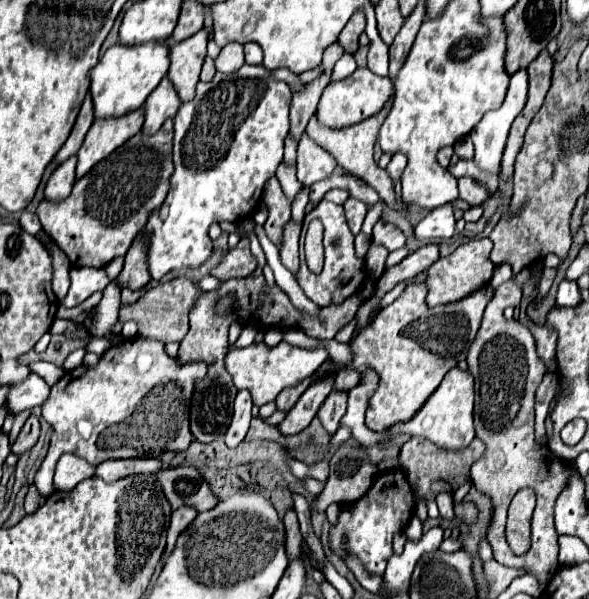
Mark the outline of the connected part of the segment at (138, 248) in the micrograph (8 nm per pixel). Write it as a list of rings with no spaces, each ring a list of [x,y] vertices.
[[[141,236],[135,238],[135,242],[131,244],[127,256],[125,256],[125,264],[123,270],[119,272],[119,276],[115,278],[117,286],[123,288],[131,288],[131,290],[139,290],[143,288],[147,282],[151,280],[147,264],[145,264],[145,244],[141,242]]]

